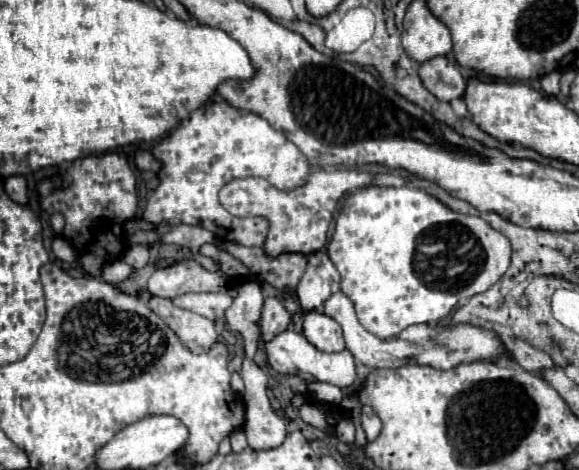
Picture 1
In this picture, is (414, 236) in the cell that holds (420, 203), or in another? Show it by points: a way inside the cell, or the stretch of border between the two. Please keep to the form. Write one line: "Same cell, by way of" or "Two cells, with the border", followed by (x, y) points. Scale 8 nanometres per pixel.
Same cell, by way of (418, 213), (408, 215)

